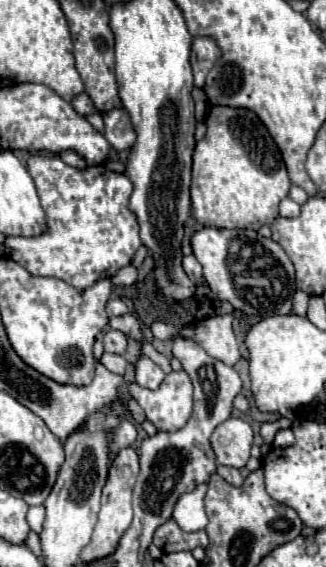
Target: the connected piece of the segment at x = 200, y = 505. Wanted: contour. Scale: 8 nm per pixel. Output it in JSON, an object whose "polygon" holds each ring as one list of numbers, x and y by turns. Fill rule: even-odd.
{"polygon":[[198,486,194,494,184,494,176,502,172,518,178,522,182,530,196,532,206,528,206,514,204,514,204,502,202,502,204,494,206,494,206,486]]}

